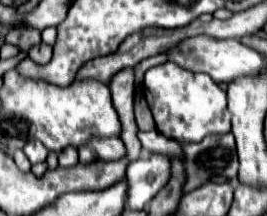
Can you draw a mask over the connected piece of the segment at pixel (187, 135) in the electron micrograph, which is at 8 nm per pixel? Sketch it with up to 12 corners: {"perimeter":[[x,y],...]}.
{"perimeter":[[176,63],[144,75],[156,129],[230,133],[226,93]]}

